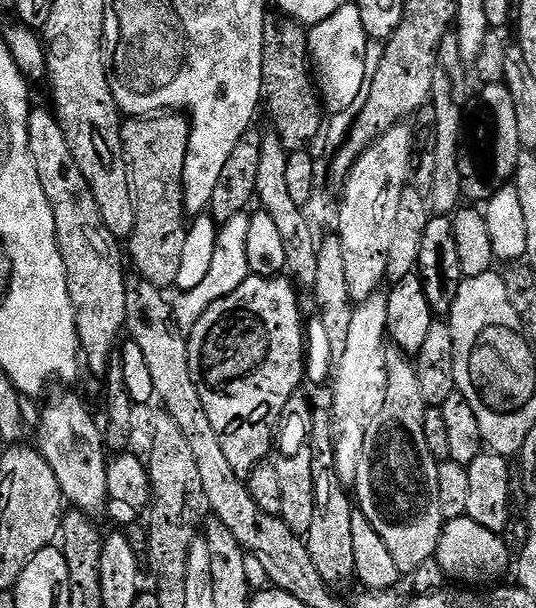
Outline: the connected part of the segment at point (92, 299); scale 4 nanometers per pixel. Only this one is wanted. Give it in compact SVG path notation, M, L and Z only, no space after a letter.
M30 111L29 149L55 218L57 249L61 251L67 274L67 290L71 294L83 364L101 378L118 347L117 335L122 335L125 327L127 269L121 265L123 248L111 230L107 230L99 214L99 206L95 206L95 194L91 194L91 186L87 186L87 178L83 178L83 170L79 170L71 154L71 146L67 146L67 138L52 111Z

